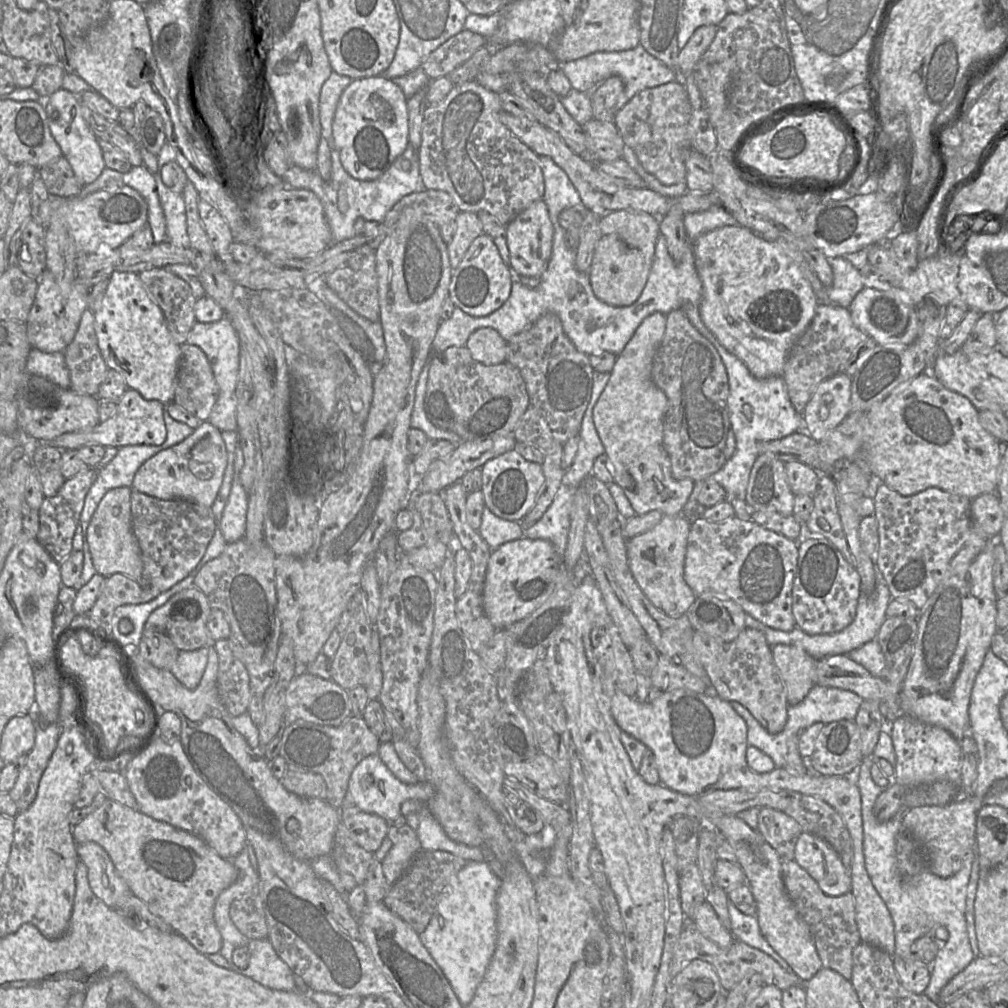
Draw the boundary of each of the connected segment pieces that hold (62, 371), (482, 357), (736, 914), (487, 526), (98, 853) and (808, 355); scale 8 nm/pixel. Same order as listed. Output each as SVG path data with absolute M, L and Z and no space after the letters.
M33 348L26 358L25 371L44 377L62 388L68 388L70 385L70 372L63 351L48 353Z
M489 327L475 330L465 346L476 361L485 365L505 362L509 349L507 341L495 329Z
M729 903L729 917L731 921L731 932L736 938L736 941L743 942L763 951L776 960L783 968L790 971L786 961L772 948L761 933L756 916L746 915L733 904Z
M485 508L481 518L479 533L492 549L524 538L525 528L521 523L508 521L494 515Z
M97 843L78 845L78 857L87 869L89 886L107 906L118 909L123 899L133 895L119 876L108 853Z
M833 304L818 305L811 324L790 349L781 375L789 399L798 413L803 413L820 383L846 372L854 352L869 338L853 323L847 308Z

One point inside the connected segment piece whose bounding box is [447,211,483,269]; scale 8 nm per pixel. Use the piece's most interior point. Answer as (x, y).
(468, 224)

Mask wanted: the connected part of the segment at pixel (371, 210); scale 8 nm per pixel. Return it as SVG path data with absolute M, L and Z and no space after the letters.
M410 142L385 173L375 180L365 181L350 176L343 168L338 151L334 147L331 150L331 158L332 178L330 180L324 180L317 170L307 170L296 165L291 165L282 179L296 189L308 189L318 196L331 231L332 243L354 237L354 224L357 218L362 217L365 221L382 222L386 214L403 197L423 190L418 151Z

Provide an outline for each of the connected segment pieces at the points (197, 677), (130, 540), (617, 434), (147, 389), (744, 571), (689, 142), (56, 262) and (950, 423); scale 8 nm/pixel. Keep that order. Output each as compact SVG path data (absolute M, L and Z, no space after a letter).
M208 647L193 651L180 651L170 671L186 688L195 689L204 674L208 662L208 652Z
M117 487L109 490L100 500L85 532L85 542L91 555L96 573L107 577L123 573L138 579L143 563L137 539L132 530L131 487Z
M655 312L646 317L623 351L617 356L609 381L593 409L593 421L611 463L614 483L619 485L629 499L636 514L660 511L663 516L681 515L691 495L695 481L677 480L672 473L671 461L663 445L663 421L668 408L665 393L654 383L652 367L655 353L666 330L666 316Z
M113 272L107 281L100 281L89 289L88 305L95 316L98 346L107 367L120 373L125 378L127 387L138 391L145 399L171 403L181 357L180 344L172 338L161 308L150 297L138 273Z
M696 516L691 520L684 577L696 596L710 594L730 599L762 624L781 631L796 628L792 613L792 586L798 560L798 543L753 521L737 517L712 522Z
M683 79L639 92L615 113L613 123L642 166L665 185L686 180L685 150L694 148L706 156L718 150L716 131L710 122L709 115L704 108L692 108Z
M122 185L113 190L101 189L84 197L50 195L37 209L37 219L45 227L46 270L54 275L58 283L74 283L77 256L92 253L101 247L118 248L146 224L147 205L139 192Z
M922 373L909 382L901 384L887 398L864 411L854 411L820 442L819 456L827 465L839 466L843 462L860 464L875 483L883 484L903 496L915 495L928 488L940 488L947 492L969 498L970 500L986 493L996 493L998 472L1004 443L1000 443L992 434L983 428L979 421L979 410L965 396L945 387L932 373Z

